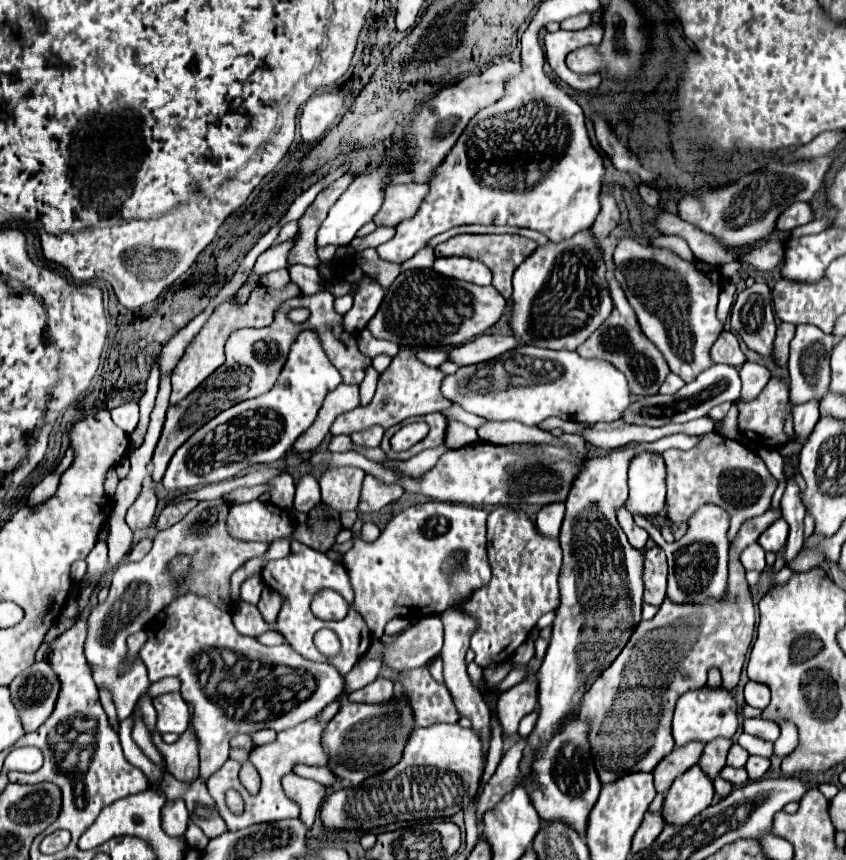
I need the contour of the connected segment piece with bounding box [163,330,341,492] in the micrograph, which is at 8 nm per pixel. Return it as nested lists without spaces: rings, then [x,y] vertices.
[[[305,330],[299,334],[299,338],[295,340],[289,358],[283,366],[283,372],[279,374],[279,380],[275,382],[275,386],[259,396],[259,398],[251,398],[247,402],[239,402],[235,404],[231,410],[221,412],[219,416],[215,416],[213,420],[209,420],[203,428],[199,428],[171,458],[167,472],[163,476],[163,486],[171,492],[175,490],[185,490],[185,488],[197,488],[197,486],[205,486],[211,482],[221,482],[227,478],[235,478],[239,476],[241,470],[253,466],[253,464],[271,464],[279,458],[283,458],[287,454],[287,450],[291,450],[293,442],[313,424],[327,392],[331,392],[333,388],[337,388],[341,384],[341,374],[335,370],[335,366],[327,360],[327,354],[323,352],[317,332]]]

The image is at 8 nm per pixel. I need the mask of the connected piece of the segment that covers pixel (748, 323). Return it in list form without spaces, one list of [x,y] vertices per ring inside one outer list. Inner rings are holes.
[[[755,282],[751,288],[743,288],[737,294],[729,316],[731,330],[761,356],[771,356],[773,352],[775,316],[771,304],[771,288],[765,282]]]

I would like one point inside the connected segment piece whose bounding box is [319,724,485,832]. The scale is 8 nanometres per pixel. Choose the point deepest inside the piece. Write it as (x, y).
(439, 772)

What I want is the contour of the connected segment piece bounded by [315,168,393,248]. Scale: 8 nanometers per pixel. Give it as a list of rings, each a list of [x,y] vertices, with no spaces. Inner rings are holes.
[[[377,168],[373,172],[367,172],[367,174],[361,174],[357,176],[351,186],[341,194],[341,198],[335,202],[335,206],[329,210],[329,216],[325,218],[325,222],[321,224],[319,232],[317,232],[317,238],[315,238],[315,246],[317,248],[323,248],[323,246],[347,246],[357,230],[371,222],[375,212],[379,212],[379,204],[383,202],[383,188],[385,188],[385,178],[393,174],[393,170],[389,168]]]

